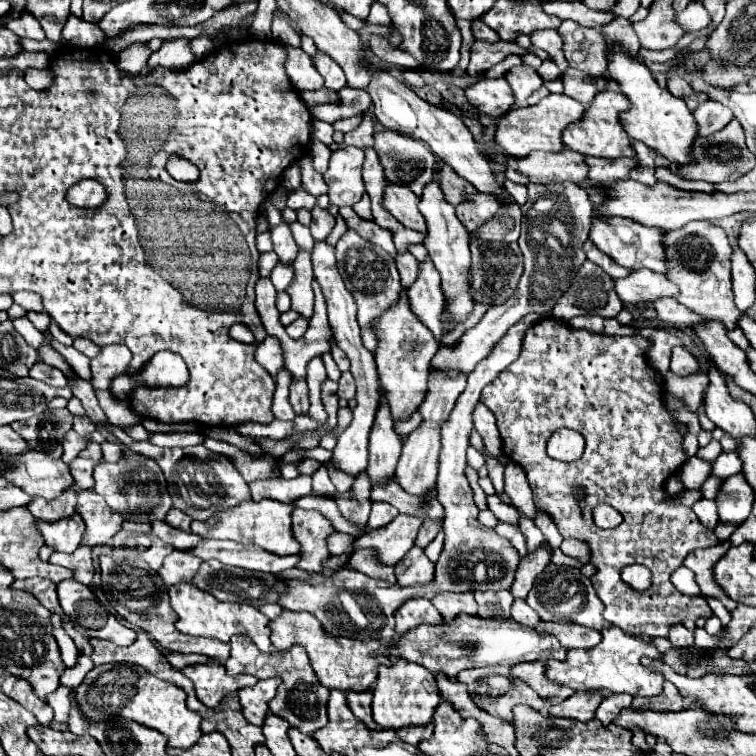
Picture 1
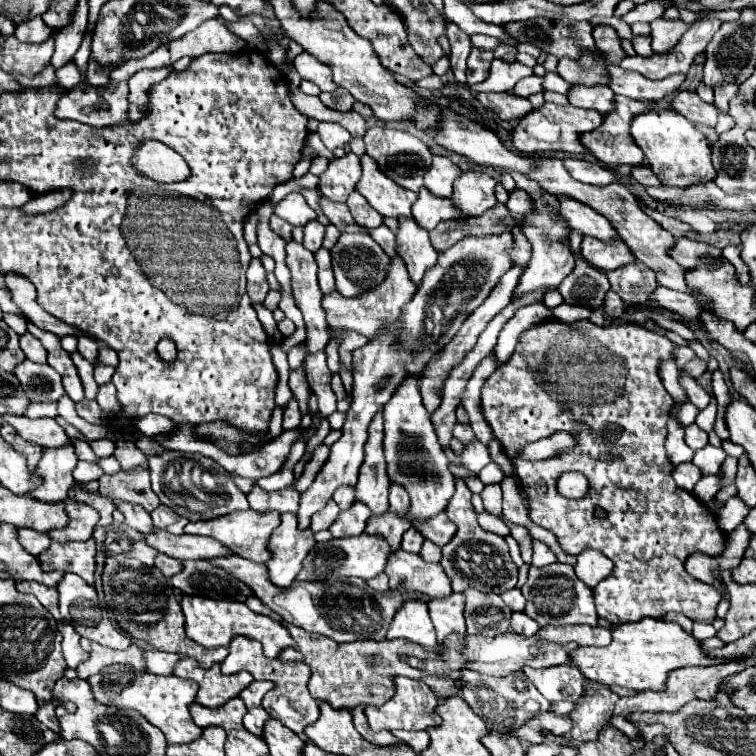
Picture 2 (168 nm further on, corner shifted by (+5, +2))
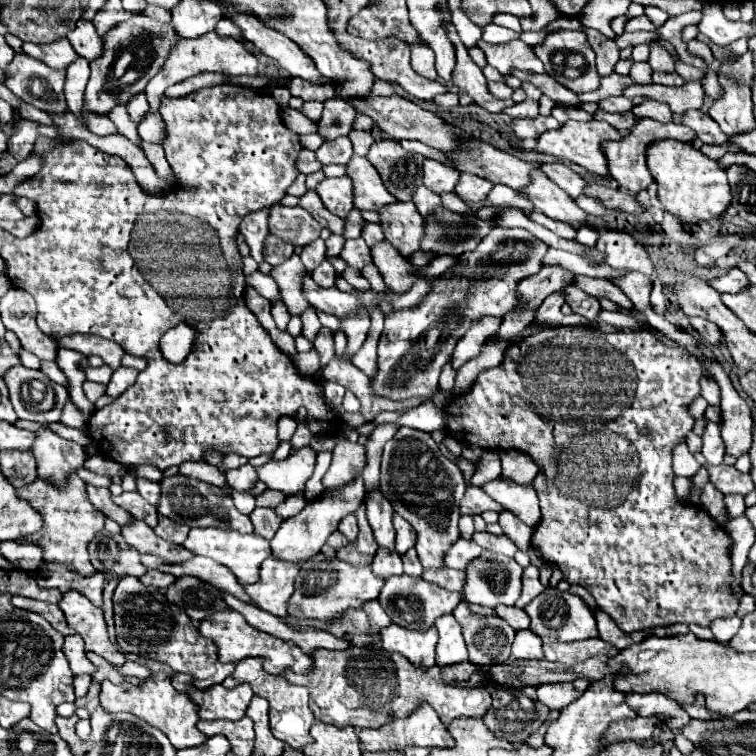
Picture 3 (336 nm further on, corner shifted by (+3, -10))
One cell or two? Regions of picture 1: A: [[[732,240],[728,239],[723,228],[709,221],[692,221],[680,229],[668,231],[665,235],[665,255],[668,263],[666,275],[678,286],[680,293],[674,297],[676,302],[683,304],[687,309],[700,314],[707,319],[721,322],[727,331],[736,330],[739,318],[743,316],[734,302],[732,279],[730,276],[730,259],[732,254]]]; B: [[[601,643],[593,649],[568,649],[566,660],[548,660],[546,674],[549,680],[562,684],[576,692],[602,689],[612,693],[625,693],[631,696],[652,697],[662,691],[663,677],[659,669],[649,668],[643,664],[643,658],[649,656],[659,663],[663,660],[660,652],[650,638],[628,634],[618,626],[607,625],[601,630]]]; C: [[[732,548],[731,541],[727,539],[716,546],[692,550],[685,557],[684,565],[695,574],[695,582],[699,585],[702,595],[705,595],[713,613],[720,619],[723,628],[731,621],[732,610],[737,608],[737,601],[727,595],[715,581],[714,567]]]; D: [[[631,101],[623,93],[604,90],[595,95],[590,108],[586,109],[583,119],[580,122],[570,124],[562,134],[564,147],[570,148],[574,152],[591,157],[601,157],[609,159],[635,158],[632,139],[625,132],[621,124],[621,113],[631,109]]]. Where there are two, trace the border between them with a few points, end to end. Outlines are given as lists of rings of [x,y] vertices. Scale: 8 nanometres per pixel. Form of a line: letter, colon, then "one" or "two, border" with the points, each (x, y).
A: one
B: one
C: two, border (705, 597), (707, 595), (716, 597), (731, 611)
D: one

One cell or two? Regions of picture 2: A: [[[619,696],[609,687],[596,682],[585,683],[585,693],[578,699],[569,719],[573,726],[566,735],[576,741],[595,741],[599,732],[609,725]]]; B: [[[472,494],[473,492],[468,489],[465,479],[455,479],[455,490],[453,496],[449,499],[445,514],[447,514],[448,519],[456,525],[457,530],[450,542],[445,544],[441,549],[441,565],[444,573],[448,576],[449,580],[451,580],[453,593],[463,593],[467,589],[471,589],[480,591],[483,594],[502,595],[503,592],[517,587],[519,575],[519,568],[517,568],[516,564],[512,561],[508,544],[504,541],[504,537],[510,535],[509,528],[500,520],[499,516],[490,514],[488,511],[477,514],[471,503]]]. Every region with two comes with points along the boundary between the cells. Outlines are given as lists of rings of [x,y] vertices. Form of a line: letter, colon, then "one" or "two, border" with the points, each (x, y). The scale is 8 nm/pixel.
A: one
B: two, border (477, 514), (476, 520), (481, 527), (498, 533), (503, 537)

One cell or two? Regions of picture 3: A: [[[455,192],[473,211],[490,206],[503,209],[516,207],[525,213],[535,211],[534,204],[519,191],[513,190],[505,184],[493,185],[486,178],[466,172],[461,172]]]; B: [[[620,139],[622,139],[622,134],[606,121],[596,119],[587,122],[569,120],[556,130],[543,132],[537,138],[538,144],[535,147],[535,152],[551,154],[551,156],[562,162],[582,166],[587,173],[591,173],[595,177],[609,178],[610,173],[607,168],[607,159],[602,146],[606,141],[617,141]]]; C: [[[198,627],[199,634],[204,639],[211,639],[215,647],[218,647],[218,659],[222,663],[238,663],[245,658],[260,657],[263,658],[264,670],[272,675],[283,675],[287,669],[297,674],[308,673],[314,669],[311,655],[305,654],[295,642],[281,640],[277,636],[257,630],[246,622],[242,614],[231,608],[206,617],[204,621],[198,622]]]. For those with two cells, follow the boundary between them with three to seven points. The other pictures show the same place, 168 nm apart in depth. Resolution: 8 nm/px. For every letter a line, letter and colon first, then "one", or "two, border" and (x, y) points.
A: two, border (493, 185), (481, 201), (472, 202), (467, 200), (465, 202)
B: one
C: one

